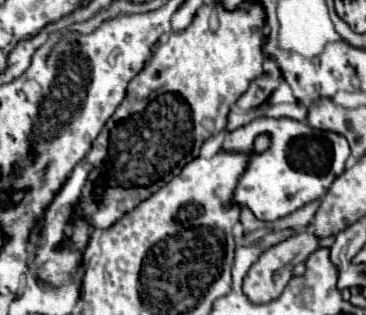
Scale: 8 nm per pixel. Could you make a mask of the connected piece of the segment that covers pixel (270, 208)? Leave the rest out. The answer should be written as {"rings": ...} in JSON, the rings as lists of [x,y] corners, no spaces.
{"rings":[[[256,118],[244,128],[226,134],[222,148],[252,152],[254,138],[262,132],[270,134],[272,144],[266,152],[250,156],[248,170],[242,174],[234,192],[234,202],[246,204],[260,220],[278,220],[302,208],[304,204],[322,198],[328,192],[332,180],[344,172],[344,164],[350,156],[348,140],[342,134],[330,130],[316,130],[308,126],[308,122],[298,122],[292,118]]]}

